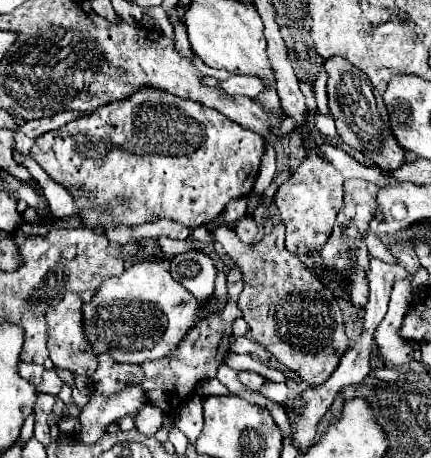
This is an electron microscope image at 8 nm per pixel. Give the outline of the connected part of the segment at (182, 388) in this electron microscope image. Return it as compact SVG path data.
M238 267L228 271L228 303L220 313L214 313L206 317L186 339L178 345L178 351L174 355L168 355L166 359L154 361L154 363L118 363L110 355L102 353L98 355L98 369L94 371L92 389L100 393L102 397L116 395L126 385L140 385L144 389L144 395L150 405L162 409L164 413L174 413L174 409L196 389L196 385L204 379L210 379L216 375L218 365L224 361L224 357L230 351L232 343L232 321L242 317L242 311L238 309L238 295L242 293L242 275L238 273Z

